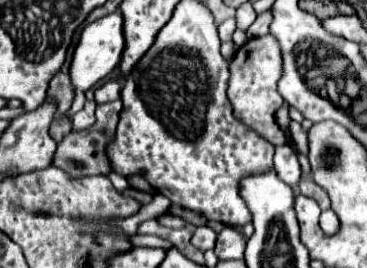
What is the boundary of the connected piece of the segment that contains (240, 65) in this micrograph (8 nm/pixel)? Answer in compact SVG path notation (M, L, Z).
M262 36L248 40L234 56L230 64L230 80L228 80L228 100L232 104L234 116L246 124L250 130L260 134L270 144L286 144L286 136L280 132L274 114L282 106L282 98L276 90L276 82L282 72L282 60L280 60L280 48L274 40L274 36Z

